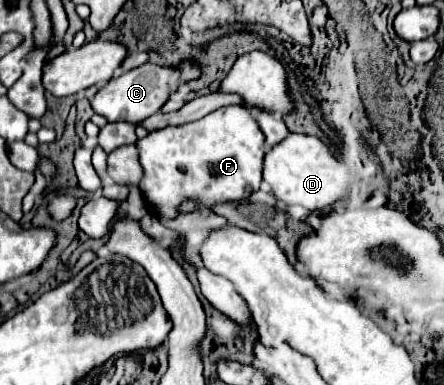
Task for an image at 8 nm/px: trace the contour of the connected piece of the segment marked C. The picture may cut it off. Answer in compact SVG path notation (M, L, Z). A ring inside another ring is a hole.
M185 62L177 68L165 68L165 66L155 66L155 64L143 64L135 70L129 70L117 78L111 78L105 86L99 88L99 92L91 98L91 108L95 114L105 116L109 122L139 122L157 112L165 102L171 92L175 92L181 84L189 80L197 80L201 76L199 68L193 62Z

